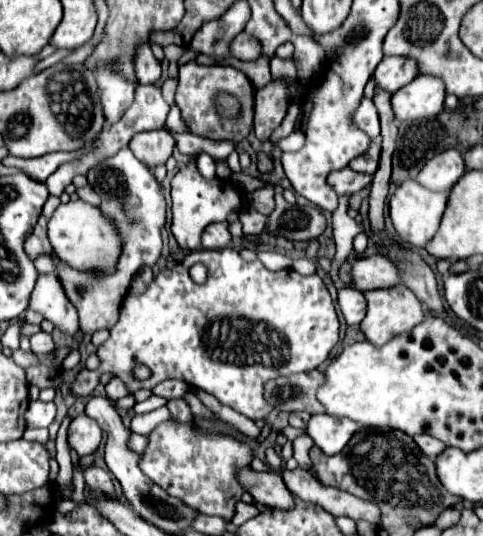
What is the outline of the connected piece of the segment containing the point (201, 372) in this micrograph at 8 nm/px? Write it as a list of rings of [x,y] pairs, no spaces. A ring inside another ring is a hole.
[[[230,247],[200,249],[186,255],[176,267],[160,271],[144,293],[124,299],[120,319],[110,329],[110,339],[98,347],[100,371],[120,377],[132,393],[136,389],[152,389],[166,379],[182,379],[194,385],[194,389],[208,391],[252,421],[264,421],[272,411],[264,401],[264,383],[280,375],[316,369],[338,343],[338,329],[340,321],[332,297],[316,273],[304,277],[292,267],[270,271],[258,259],[246,261]],[[198,261],[208,265],[208,281],[204,285],[196,285],[188,275],[188,269]],[[138,365],[146,365],[152,377],[146,381],[136,379],[134,369]]]

